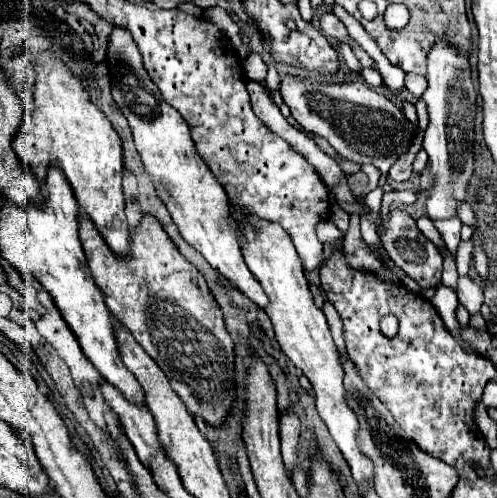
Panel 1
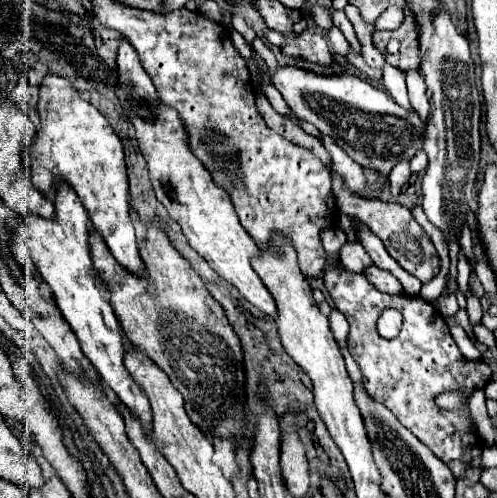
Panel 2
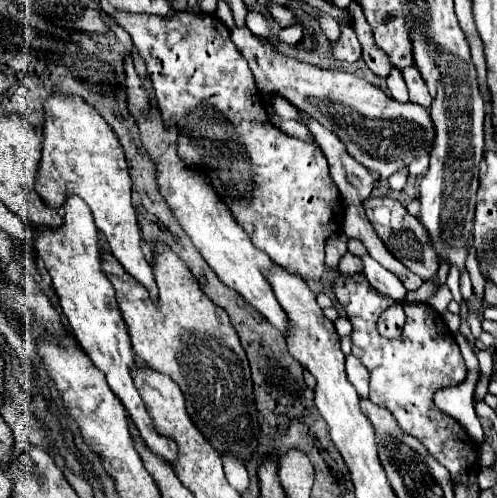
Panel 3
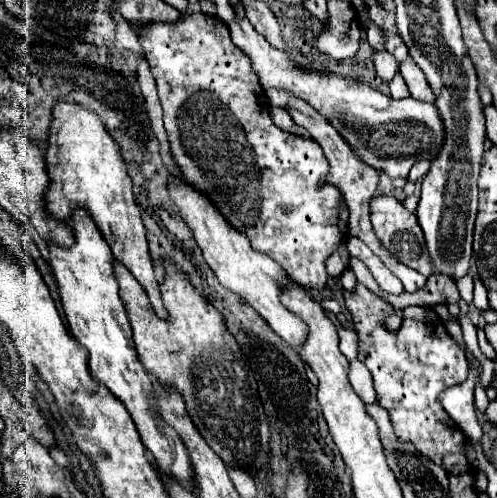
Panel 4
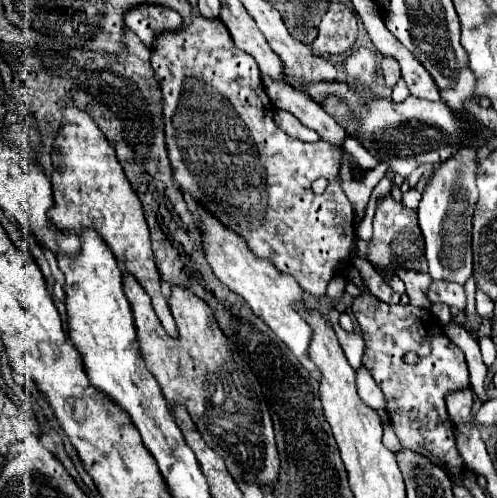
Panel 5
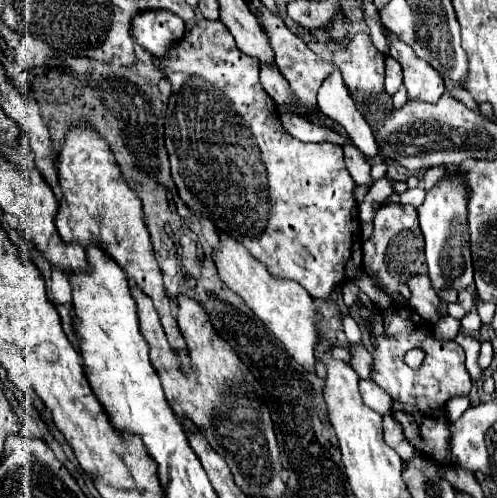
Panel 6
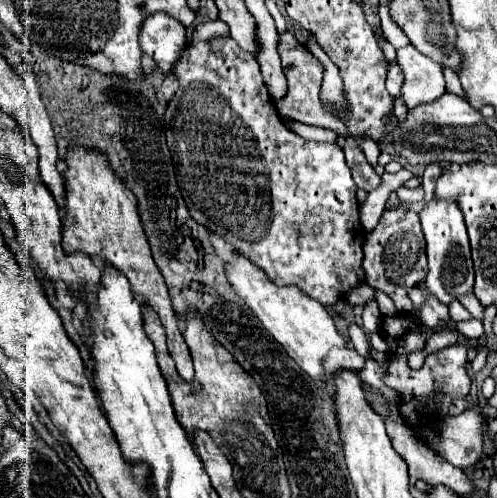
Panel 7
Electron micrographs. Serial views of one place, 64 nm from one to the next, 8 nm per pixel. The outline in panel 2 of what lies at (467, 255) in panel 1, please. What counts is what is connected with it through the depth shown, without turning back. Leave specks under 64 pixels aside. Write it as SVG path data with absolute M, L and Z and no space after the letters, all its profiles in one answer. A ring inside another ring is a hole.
M460 252L460 260L458 260L458 286L462 290L462 294L468 294L470 290L470 266L468 266L468 258Z

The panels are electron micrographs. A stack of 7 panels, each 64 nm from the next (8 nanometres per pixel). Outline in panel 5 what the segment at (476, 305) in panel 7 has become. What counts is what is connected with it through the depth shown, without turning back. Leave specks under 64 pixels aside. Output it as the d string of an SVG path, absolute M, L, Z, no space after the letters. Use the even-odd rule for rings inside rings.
M434 282L428 292L432 302L444 302L448 306L458 306L460 310L466 308L466 296L464 288L452 282Z

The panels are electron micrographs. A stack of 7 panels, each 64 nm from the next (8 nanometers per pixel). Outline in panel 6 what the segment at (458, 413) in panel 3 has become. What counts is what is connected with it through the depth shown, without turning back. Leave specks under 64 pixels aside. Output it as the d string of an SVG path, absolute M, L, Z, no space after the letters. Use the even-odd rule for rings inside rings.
M458 396L458 398L448 400L448 404L446 404L446 414L448 414L450 420L458 420L468 408L470 408L468 396Z

